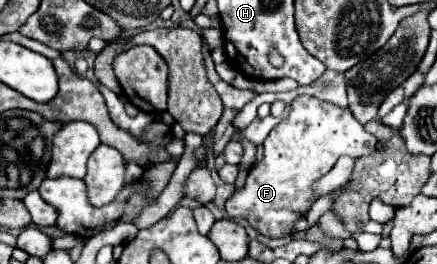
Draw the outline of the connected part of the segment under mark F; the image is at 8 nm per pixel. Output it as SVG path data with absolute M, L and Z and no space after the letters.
M308 95L296 97L290 107L292 107L290 115L282 123L278 123L266 137L264 159L250 169L246 185L240 191L236 191L226 203L226 211L230 217L244 217L256 231L272 239L292 235L294 221L298 221L300 217L306 217L306 213L314 203L312 183L322 175L326 175L334 167L338 157L348 155L356 159L358 157L356 151L366 151L366 155L370 155L376 147L376 137L364 131L362 123L358 123L358 119L352 115L350 109L342 109L338 105L332 105L328 101L320 101Z

